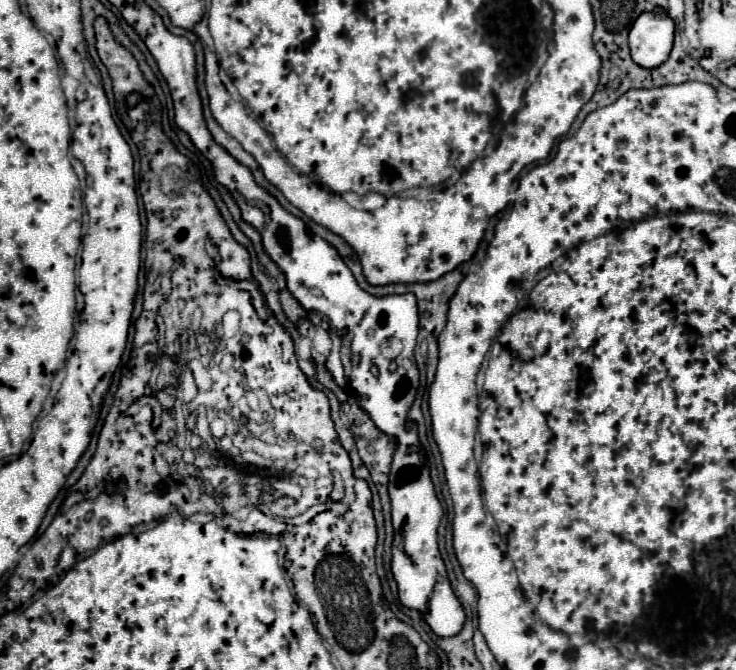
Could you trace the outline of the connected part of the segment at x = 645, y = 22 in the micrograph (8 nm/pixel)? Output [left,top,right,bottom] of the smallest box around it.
[629,8,675,68]

